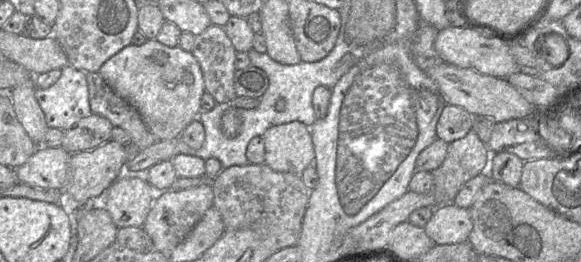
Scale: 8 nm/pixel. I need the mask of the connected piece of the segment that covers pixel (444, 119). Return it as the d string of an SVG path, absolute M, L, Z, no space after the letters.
M446 104L436 124L439 139L452 143L472 129L473 115L460 106Z

